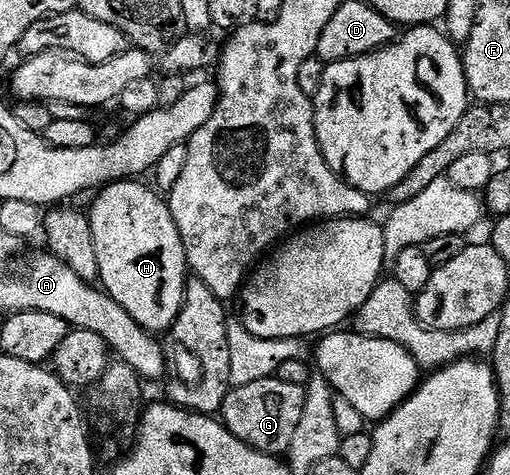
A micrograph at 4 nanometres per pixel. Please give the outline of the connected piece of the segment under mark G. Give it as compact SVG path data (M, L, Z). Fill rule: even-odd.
M277 377L253 381L252 384L243 384L240 387L232 386L224 399L221 422L224 427L229 429L229 433L233 433L233 437L245 441L245 445L266 455L283 457L288 454L290 442L293 441L293 433L296 432L297 425L300 424L307 394L308 388L302 382L296 381L293 385L288 385L286 381L281 381Z

